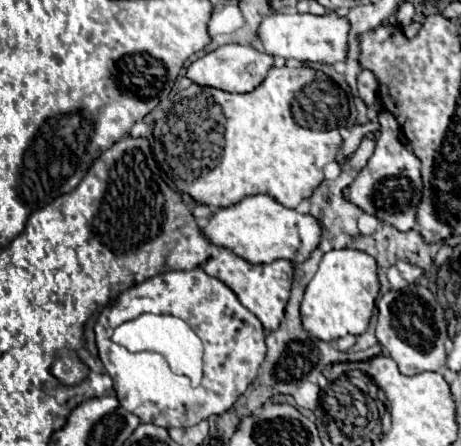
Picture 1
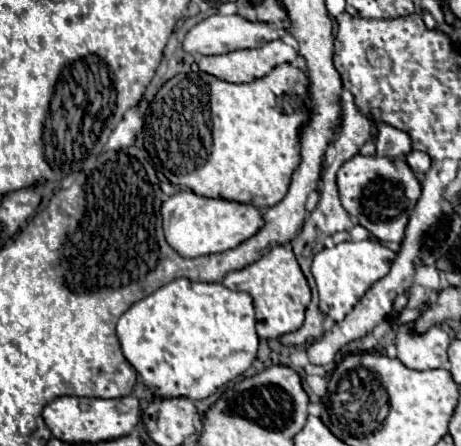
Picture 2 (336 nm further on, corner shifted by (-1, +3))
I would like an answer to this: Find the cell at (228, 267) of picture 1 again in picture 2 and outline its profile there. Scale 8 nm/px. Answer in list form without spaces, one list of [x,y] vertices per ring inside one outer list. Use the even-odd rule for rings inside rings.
[[[275,246],[261,260],[245,266],[243,270],[229,272],[223,280],[229,290],[247,292],[253,298],[257,336],[265,340],[277,340],[287,332],[297,330],[303,324],[305,308],[311,302],[311,288],[295,260],[295,254],[287,246]]]

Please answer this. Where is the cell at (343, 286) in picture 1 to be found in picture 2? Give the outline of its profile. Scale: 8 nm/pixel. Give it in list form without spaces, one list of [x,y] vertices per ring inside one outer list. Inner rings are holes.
[[[377,240],[363,242],[341,242],[333,248],[323,248],[315,254],[311,272],[319,290],[319,308],[333,320],[343,320],[353,306],[363,298],[363,294],[387,274],[391,262],[397,258],[397,252],[381,246]]]

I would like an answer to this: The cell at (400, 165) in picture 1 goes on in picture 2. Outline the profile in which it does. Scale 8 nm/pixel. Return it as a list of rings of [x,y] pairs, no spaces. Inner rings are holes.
[[[361,156],[347,160],[337,174],[343,208],[381,242],[401,242],[407,220],[421,196],[421,186],[405,160]]]

